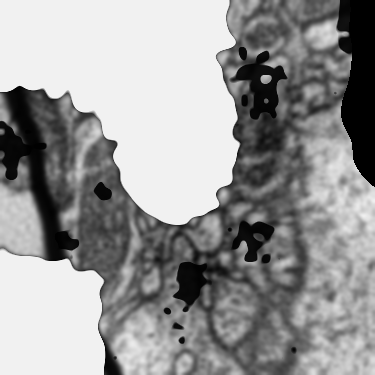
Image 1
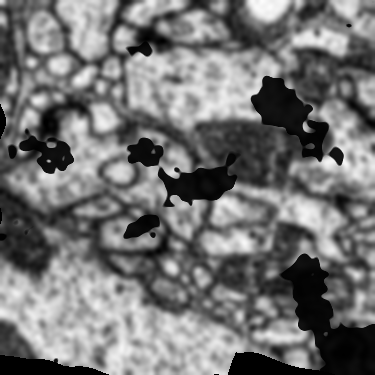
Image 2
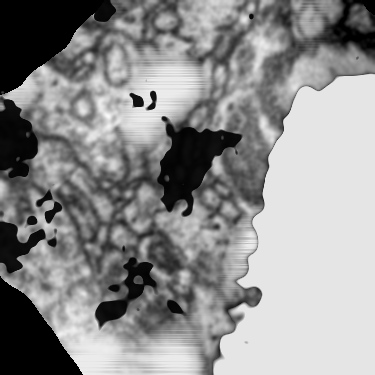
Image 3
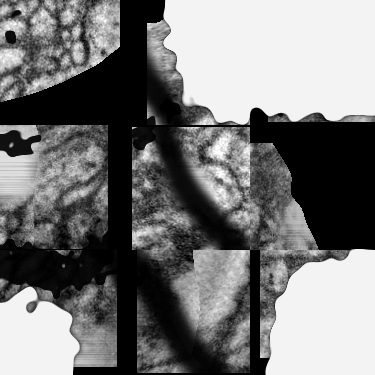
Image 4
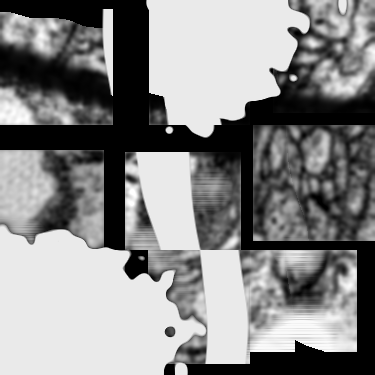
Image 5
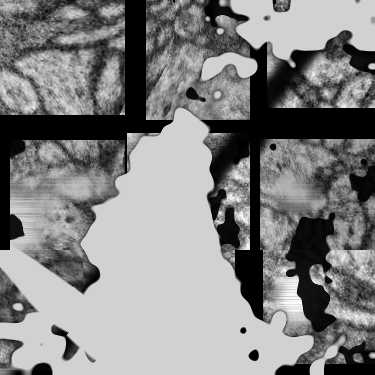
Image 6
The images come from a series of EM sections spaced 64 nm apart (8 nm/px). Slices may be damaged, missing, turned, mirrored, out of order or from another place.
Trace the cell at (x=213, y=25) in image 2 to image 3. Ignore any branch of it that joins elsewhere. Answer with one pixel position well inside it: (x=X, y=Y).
(x=309, y=21)

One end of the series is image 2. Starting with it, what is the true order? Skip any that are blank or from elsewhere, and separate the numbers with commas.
2, 6, 5, 1, 3, 4

